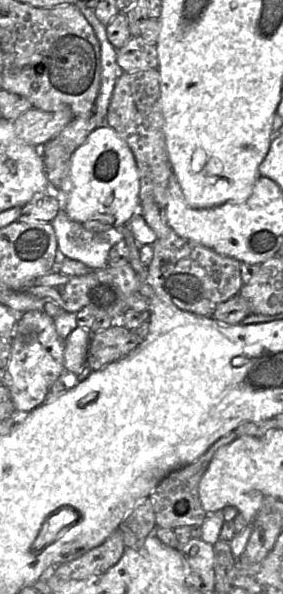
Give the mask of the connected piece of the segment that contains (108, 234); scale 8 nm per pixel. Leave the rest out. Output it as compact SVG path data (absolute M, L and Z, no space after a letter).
M59 195L60 212L51 222L62 255L78 260L93 270L108 266L108 254L113 245L124 239L116 228L101 232L87 230L81 223L71 220L63 210L64 195Z

